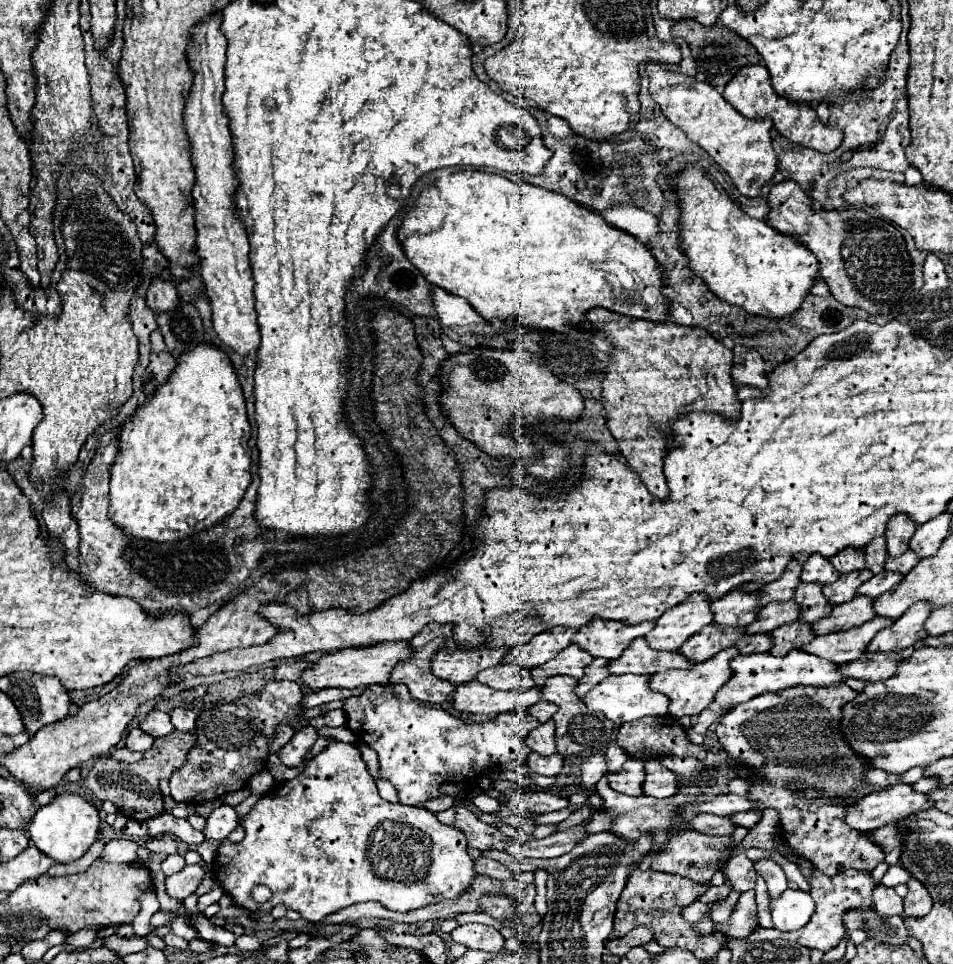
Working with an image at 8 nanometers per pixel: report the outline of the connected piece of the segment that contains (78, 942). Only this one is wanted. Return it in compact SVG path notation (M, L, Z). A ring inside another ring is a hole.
M80 930L80 934L72 934L66 938L66 944L76 948L88 948L98 938L98 930Z

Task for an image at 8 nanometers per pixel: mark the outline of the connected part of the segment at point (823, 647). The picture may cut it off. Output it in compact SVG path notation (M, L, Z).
M872 618L868 624L844 630L844 632L832 632L824 636L816 636L808 646L802 646L804 652L816 654L820 658L826 658L834 664L848 664L854 660L860 660L866 654L868 642L876 636L878 630L888 628L892 624L890 618Z

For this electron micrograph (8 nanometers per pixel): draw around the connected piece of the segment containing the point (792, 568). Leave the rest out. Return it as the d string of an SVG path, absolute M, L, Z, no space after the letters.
M792 560L786 566L786 572L780 578L776 578L774 582L766 584L760 590L760 604L756 608L760 610L768 602L786 602L786 600L790 600L794 590L796 590L796 586L800 584L800 570L802 570L802 566L796 560Z

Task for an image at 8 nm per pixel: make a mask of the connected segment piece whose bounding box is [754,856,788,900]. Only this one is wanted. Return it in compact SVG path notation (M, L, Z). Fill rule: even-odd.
M760 858L754 862L754 868L756 872L766 880L768 884L768 892L770 892L770 898L778 898L786 888L788 888L788 882L786 882L786 874L784 870L772 860L772 858Z

